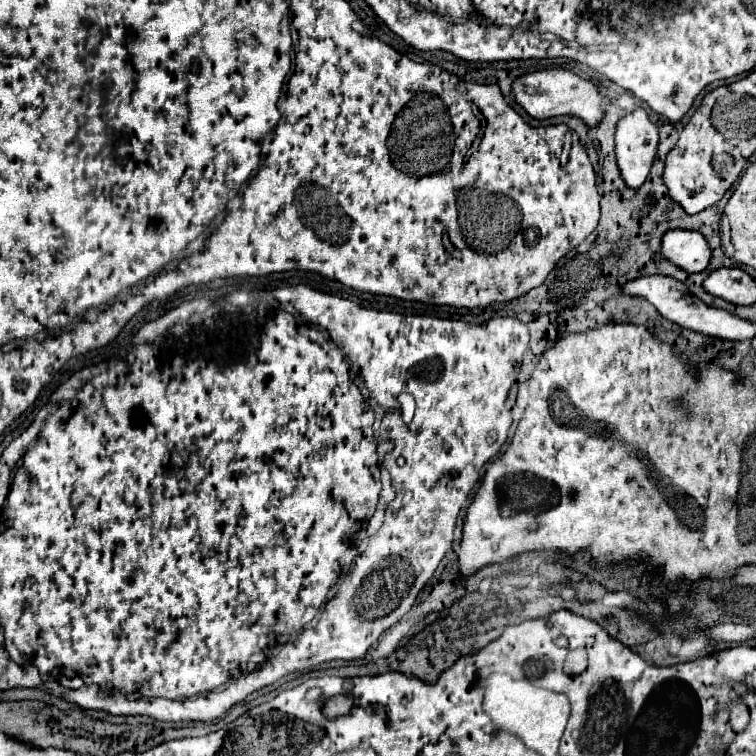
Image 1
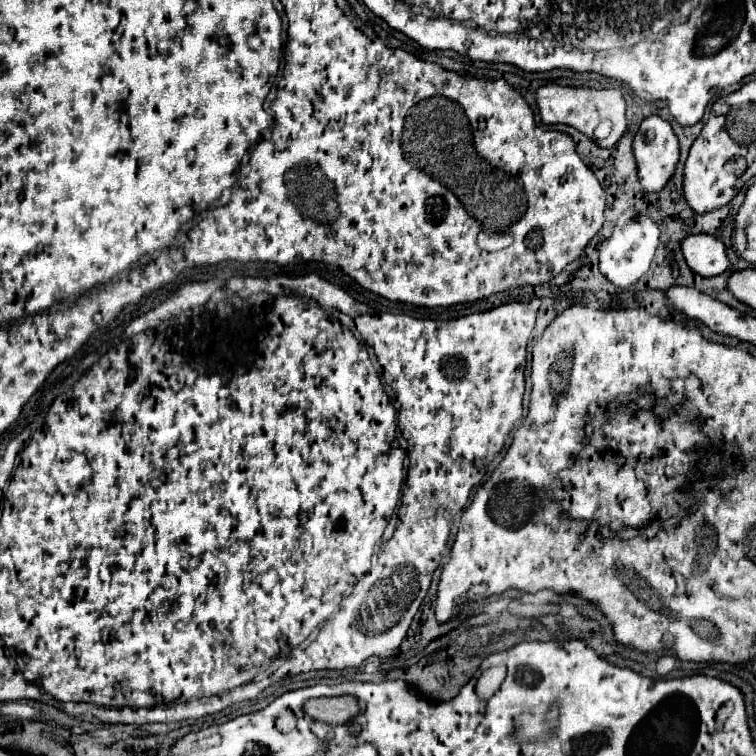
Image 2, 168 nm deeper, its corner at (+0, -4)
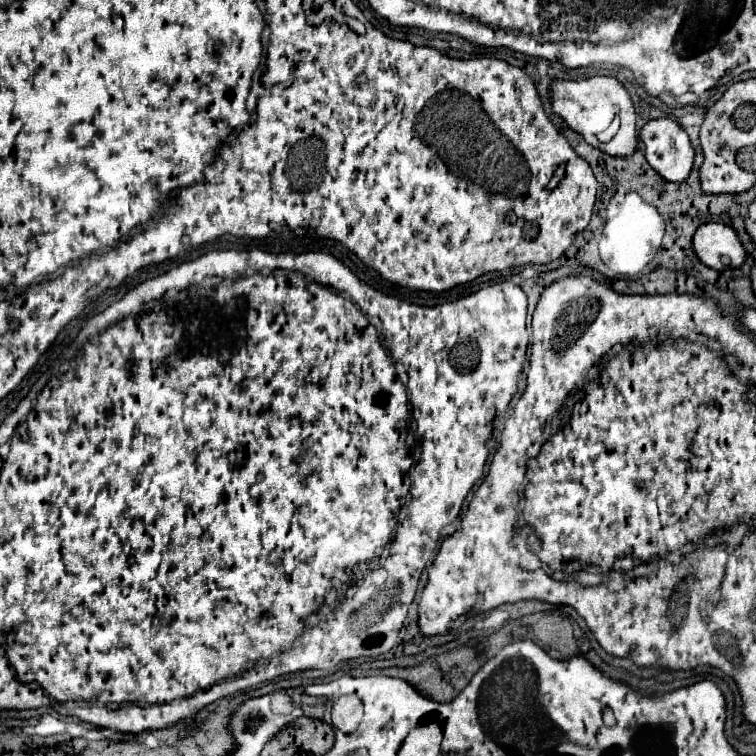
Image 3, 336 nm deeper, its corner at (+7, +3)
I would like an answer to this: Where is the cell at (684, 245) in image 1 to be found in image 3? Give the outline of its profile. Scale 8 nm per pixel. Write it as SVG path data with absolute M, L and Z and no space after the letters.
M703 223L693 235L693 251L697 259L717 271L739 267L745 261L745 251L737 233L723 223Z

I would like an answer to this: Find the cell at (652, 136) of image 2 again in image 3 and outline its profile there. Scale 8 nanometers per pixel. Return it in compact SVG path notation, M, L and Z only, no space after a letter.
M669 117L651 119L639 133L647 163L665 179L681 183L693 165L693 147L687 133Z

